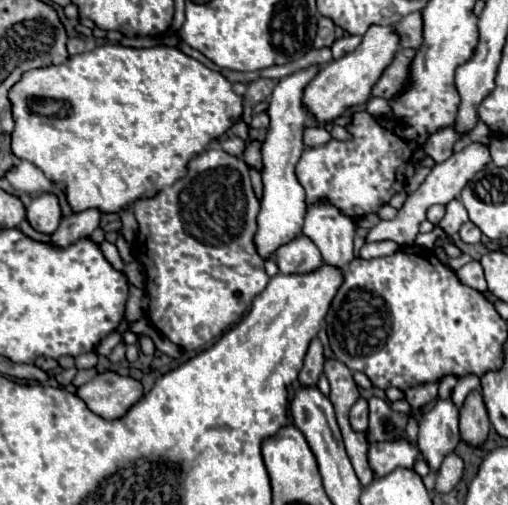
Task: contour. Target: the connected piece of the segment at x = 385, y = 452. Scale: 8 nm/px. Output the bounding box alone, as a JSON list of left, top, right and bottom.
[368,437,420,477]

